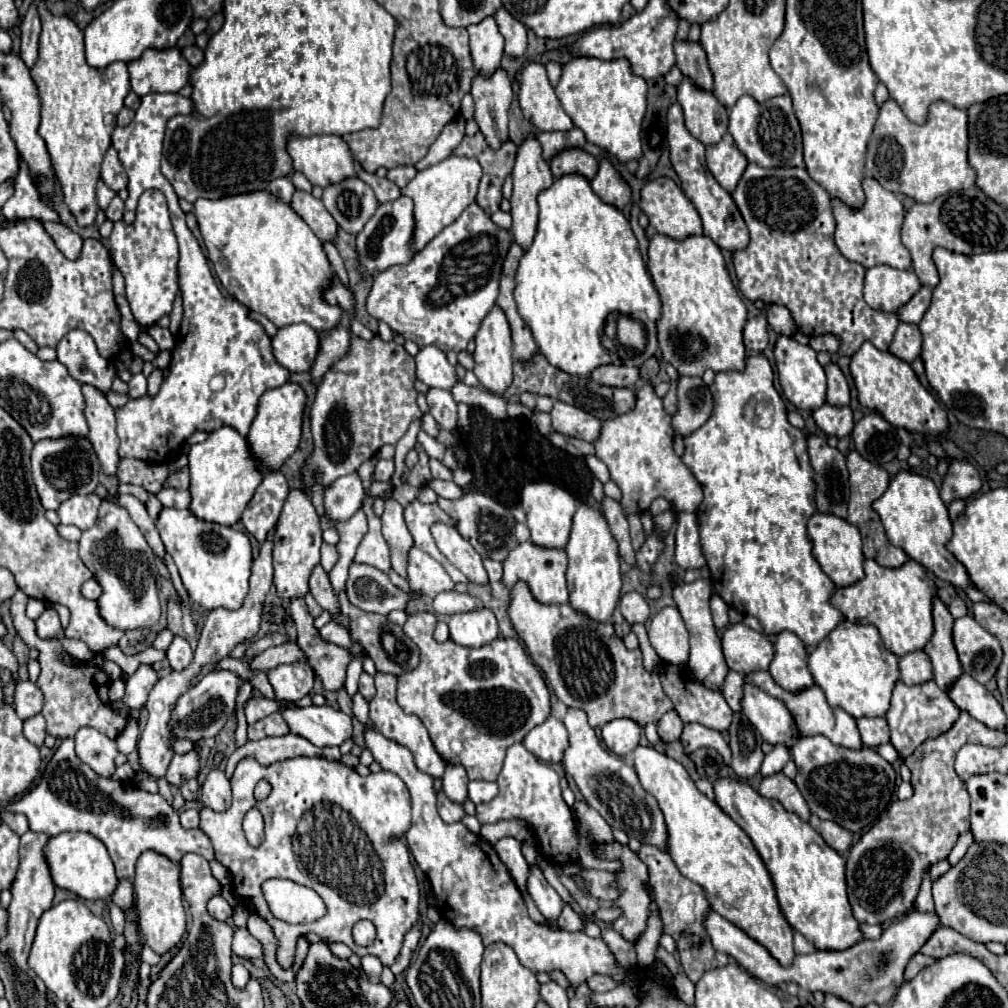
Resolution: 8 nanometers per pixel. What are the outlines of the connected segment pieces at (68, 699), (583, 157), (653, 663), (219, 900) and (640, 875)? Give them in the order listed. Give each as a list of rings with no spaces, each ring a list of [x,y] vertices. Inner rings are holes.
[[[19,589],[13,597],[11,597],[11,617],[15,623],[15,629],[19,633],[19,637],[25,641],[25,645],[35,647],[39,651],[39,665],[41,665],[41,675],[39,675],[39,689],[45,695],[45,705],[43,705],[43,717],[47,721],[47,733],[59,739],[67,739],[73,737],[81,727],[95,727],[101,733],[107,733],[109,737],[117,737],[127,719],[113,713],[111,705],[109,705],[109,679],[107,675],[91,665],[91,663],[79,663],[79,665],[65,665],[63,663],[63,645],[59,641],[43,641],[35,635],[35,623],[25,615],[25,603],[29,601],[29,597]]]
[[[567,149],[551,159],[551,173],[555,179],[577,173],[583,175],[587,181],[591,181],[597,173],[597,161],[593,155],[581,151],[581,149]]]
[[[635,624],[631,630],[637,635],[639,640],[639,648],[643,655],[643,665],[645,669],[651,673],[658,674],[659,667],[662,665],[659,656],[649,643],[647,630],[643,624]]]
[[[215,895],[209,903],[207,903],[207,911],[211,917],[215,917],[217,921],[227,921],[233,913],[233,907],[221,897],[221,895]]]
[[[621,843],[611,845],[611,849],[607,849],[607,845],[597,845],[595,853],[599,853],[599,857],[619,857],[623,861],[623,873],[617,873],[619,887],[623,889],[623,895],[615,901],[615,905],[619,905],[623,909],[623,915],[613,923],[613,929],[625,941],[635,943],[639,939],[639,935],[645,931],[645,927],[647,927],[647,913],[649,913],[649,901],[651,901],[651,897],[643,889],[643,885],[647,883],[647,865],[643,865],[643,861],[639,861],[639,857],[627,845],[621,845]]]

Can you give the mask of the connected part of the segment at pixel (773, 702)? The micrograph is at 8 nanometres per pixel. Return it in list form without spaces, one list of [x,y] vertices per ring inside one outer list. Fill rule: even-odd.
[[[743,683],[741,709],[767,743],[793,745],[799,739],[795,719],[789,713],[787,705],[763,689]]]

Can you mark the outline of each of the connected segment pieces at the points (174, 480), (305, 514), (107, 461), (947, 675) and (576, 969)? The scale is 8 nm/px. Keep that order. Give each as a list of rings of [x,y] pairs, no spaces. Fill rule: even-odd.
[[[187,467],[183,469],[183,473],[173,473],[165,479],[165,485],[175,485],[177,489],[187,489]]]
[[[291,489],[281,517],[277,521],[277,533],[275,533],[275,549],[273,549],[273,567],[275,567],[275,579],[273,585],[277,589],[277,597],[285,603],[293,599],[303,599],[309,593],[309,577],[311,571],[319,565],[319,547],[321,547],[321,527],[319,527],[319,515],[309,501],[309,497],[301,489]]]
[[[83,385],[83,395],[85,395],[85,417],[89,425],[89,441],[99,457],[101,469],[107,477],[117,475],[119,467],[119,437],[115,433],[115,411],[107,403],[105,395],[99,393],[91,385]]]
[[[941,599],[933,601],[933,621],[935,621],[935,633],[923,651],[931,657],[935,683],[947,693],[951,685],[961,677],[963,667],[957,659],[957,651],[951,635],[955,619],[951,617],[949,609],[943,605]]]
[[[369,727],[365,733],[367,749],[373,753],[373,759],[385,769],[401,777],[411,793],[413,803],[413,825],[407,831],[409,849],[417,861],[417,865],[427,873],[433,893],[435,905],[445,919],[449,919],[457,929],[467,927],[481,935],[483,945],[491,943],[507,943],[519,957],[519,961],[533,973],[551,973],[561,971],[573,989],[577,989],[585,977],[595,973],[613,975],[617,969],[617,961],[603,939],[591,939],[583,931],[569,933],[569,931],[551,931],[547,925],[535,923],[525,907],[523,895],[517,889],[509,869],[497,857],[493,845],[483,841],[479,835],[471,833],[463,823],[445,823],[435,807],[435,789],[433,777],[421,773],[415,767],[413,755],[407,747],[383,737],[377,729]],[[451,867],[453,883],[443,883],[443,869]]]

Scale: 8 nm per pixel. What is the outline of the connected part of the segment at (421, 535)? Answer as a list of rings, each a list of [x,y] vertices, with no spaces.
[[[413,499],[405,507],[405,521],[407,521],[407,527],[409,527],[411,535],[413,535],[415,547],[429,553],[437,563],[441,563],[455,583],[465,581],[463,573],[459,573],[459,569],[441,555],[441,551],[437,549],[435,539],[431,535],[431,525],[434,523],[439,522],[455,526],[455,521],[437,503],[421,503],[419,499]]]

